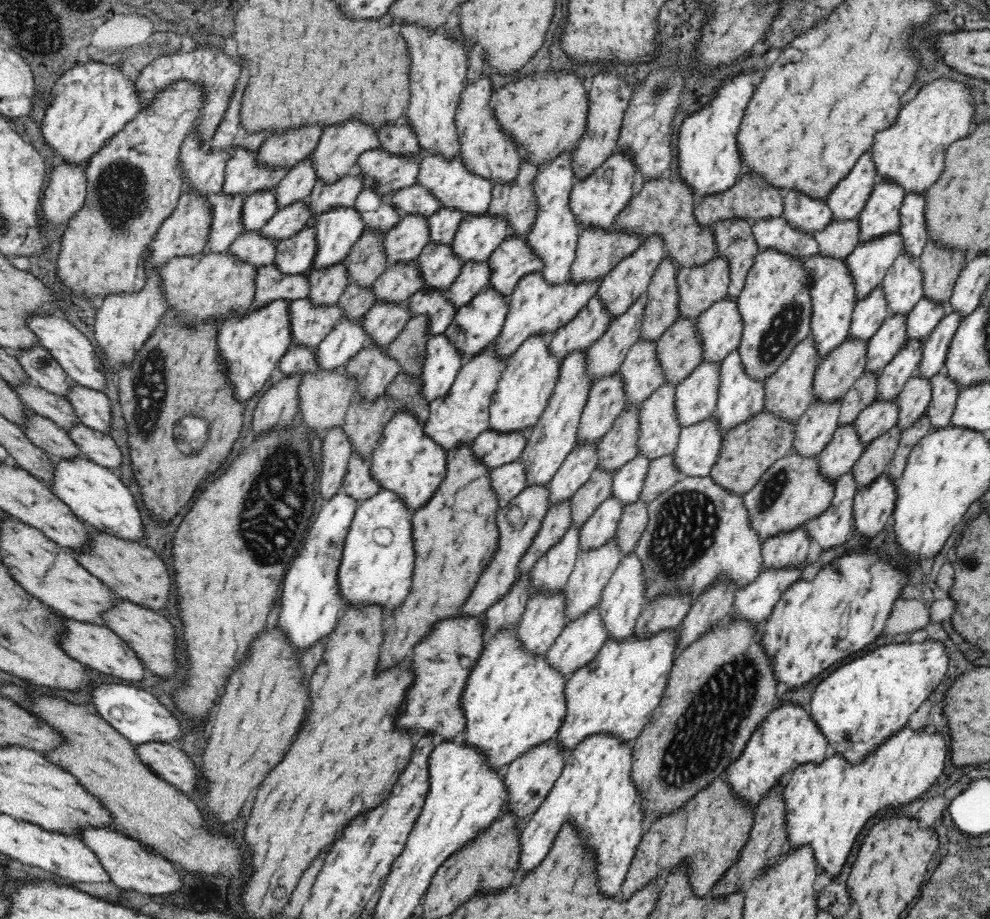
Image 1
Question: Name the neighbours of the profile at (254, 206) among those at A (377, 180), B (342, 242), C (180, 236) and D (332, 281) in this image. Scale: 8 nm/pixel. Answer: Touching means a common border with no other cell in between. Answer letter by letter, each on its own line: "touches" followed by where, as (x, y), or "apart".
A: apart
B: apart
C: apart
D: apart

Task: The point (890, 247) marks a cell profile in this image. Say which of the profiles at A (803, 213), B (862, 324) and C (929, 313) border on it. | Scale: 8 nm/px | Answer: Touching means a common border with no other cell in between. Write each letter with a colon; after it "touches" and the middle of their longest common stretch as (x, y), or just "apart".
A: apart
B: touches (868, 294)
C: apart

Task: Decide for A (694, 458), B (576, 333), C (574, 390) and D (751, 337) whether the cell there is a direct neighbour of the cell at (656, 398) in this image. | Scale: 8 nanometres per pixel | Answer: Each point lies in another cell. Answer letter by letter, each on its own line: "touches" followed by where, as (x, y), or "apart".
A: touches (677, 441)
B: apart
C: apart
D: apart

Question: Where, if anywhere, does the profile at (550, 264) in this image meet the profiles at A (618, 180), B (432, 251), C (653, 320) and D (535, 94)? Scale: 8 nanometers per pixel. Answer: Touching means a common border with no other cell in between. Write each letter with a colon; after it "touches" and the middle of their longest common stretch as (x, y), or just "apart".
A: touches (571, 210)
B: apart
C: apart
D: touches (555, 157)

